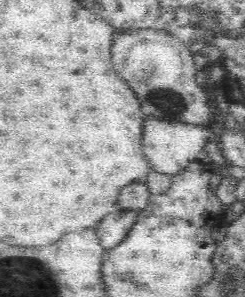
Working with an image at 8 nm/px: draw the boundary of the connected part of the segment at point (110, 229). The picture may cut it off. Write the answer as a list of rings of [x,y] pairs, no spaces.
[[[117,210],[104,217],[102,225],[98,227],[98,237],[104,249],[112,249],[121,243],[134,225],[137,211]]]

